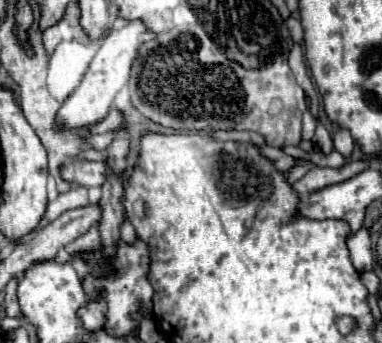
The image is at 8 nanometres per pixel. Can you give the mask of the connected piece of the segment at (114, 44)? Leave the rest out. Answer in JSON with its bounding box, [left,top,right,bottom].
[58,19,156,129]

